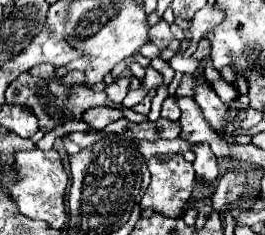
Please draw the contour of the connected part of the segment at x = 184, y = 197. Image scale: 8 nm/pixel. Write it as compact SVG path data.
M175 154L171 160L159 160L159 156L151 156L149 171L151 182L139 206L143 210L151 208L155 214L181 218L195 182L193 164L181 154Z

